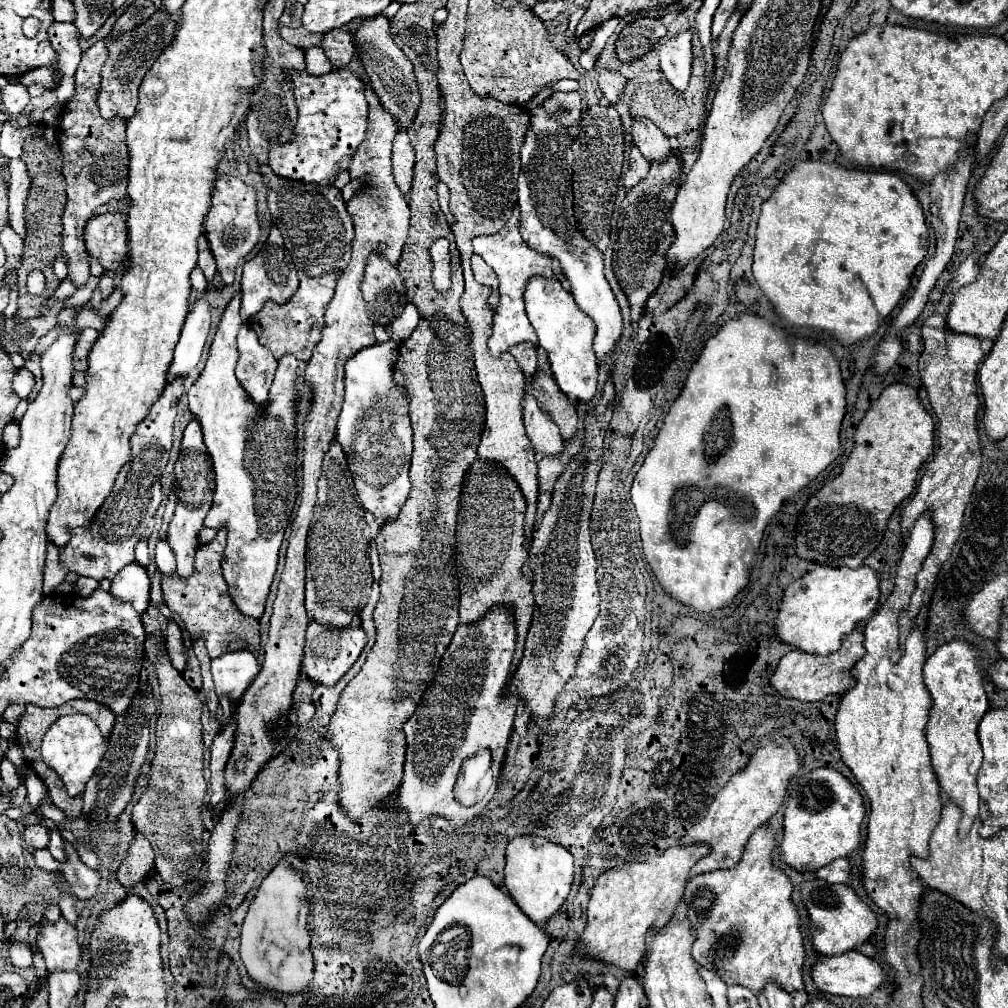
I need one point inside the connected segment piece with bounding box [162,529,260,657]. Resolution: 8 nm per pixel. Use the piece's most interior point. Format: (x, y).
(202, 601)

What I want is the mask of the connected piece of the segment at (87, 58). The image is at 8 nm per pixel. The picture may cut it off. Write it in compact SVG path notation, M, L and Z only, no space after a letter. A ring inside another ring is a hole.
M106 39L98 41L96 45L92 45L88 51L82 53L82 61L80 61L80 69L76 69L76 79L80 77L88 77L88 79L100 79L100 69L102 63L108 59L108 51L106 51Z

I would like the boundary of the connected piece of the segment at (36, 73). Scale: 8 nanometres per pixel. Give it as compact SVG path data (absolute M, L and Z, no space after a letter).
M48 67L32 69L32 71L24 73L24 77L20 77L20 83L24 83L26 87L32 85L32 83L40 83L44 89L56 89L56 77L54 77L54 71L48 71Z

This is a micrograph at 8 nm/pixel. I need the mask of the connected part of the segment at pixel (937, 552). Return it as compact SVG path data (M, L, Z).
M972 253L954 273L954 279L948 285L942 309L936 315L932 315L930 319L926 319L924 327L922 327L924 351L922 351L920 361L918 361L918 371L920 371L920 381L928 391L930 407L932 407L934 415L938 417L938 429L936 429L938 449L936 449L934 459L924 465L926 469L924 469L924 475L918 483L918 493L902 509L900 527L902 527L902 547L904 547L914 521L920 515L930 513L932 523L934 523L934 545L932 545L926 561L922 563L922 571L918 573L918 587L912 593L912 601L910 601L908 609L904 611L904 617L900 619L902 641L912 631L916 615L926 605L928 589L934 587L934 581L936 581L936 575L938 575L940 567L944 565L944 561L952 553L954 541L960 535L962 515L964 515L966 503L970 501L970 495L972 495L972 489L974 489L974 483L976 483L976 477L978 477L978 469L980 469L980 463L982 463L982 459L980 459L980 437L978 437L978 427L976 427L978 409L980 409L980 399L978 399L978 391L976 391L976 371L978 371L978 365L984 357L982 347L980 347L980 339L976 339L972 335L950 335L944 327L946 325L944 313L950 305L948 299L952 299L954 293L960 287L964 287L968 283L974 283L978 271L980 271L978 255Z

